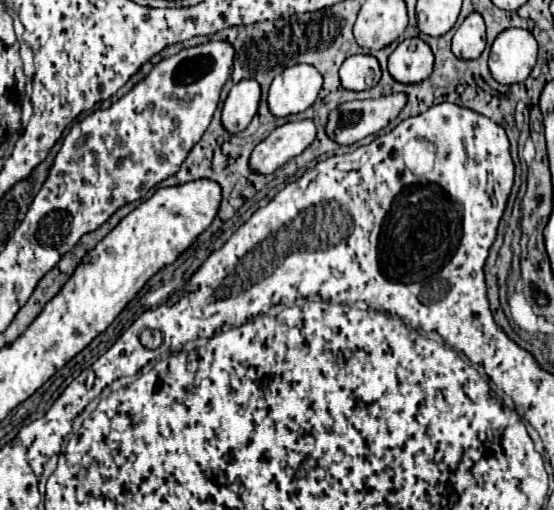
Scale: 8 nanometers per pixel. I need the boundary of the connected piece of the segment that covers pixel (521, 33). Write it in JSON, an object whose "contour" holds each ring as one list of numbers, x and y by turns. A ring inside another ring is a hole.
{"contour":[[506,28,492,44,488,66,494,80,500,84,516,84,530,76,536,64,536,54,538,42,530,30]]}

